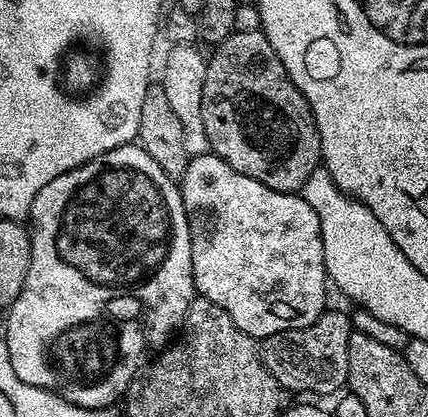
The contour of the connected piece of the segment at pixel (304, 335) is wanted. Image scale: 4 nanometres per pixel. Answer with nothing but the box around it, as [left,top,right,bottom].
[264,309,354,393]

